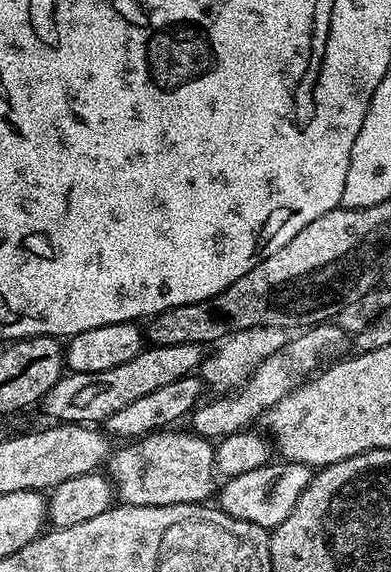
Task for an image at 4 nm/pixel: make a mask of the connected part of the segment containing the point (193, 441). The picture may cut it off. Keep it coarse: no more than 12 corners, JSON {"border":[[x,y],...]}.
{"border":[[168,428],[114,451],[124,506],[206,503],[215,446]]}

